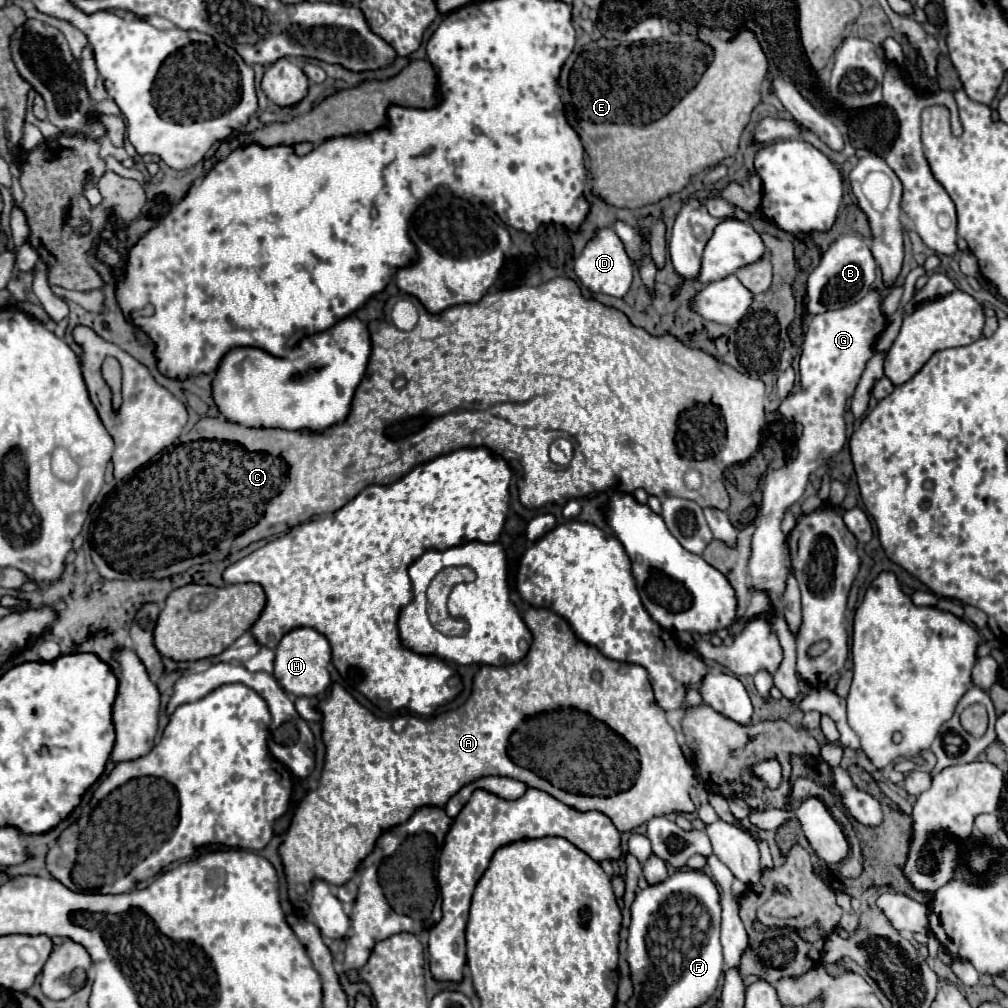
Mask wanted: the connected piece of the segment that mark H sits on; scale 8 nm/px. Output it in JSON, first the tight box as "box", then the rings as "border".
{"box":[274,628,330,698],"border":[[[296,628],[296,630],[288,632],[276,648],[274,678],[278,680],[282,690],[292,696],[316,698],[330,686],[328,664],[330,664],[330,644],[328,644],[326,636],[322,636],[314,628]]]}

